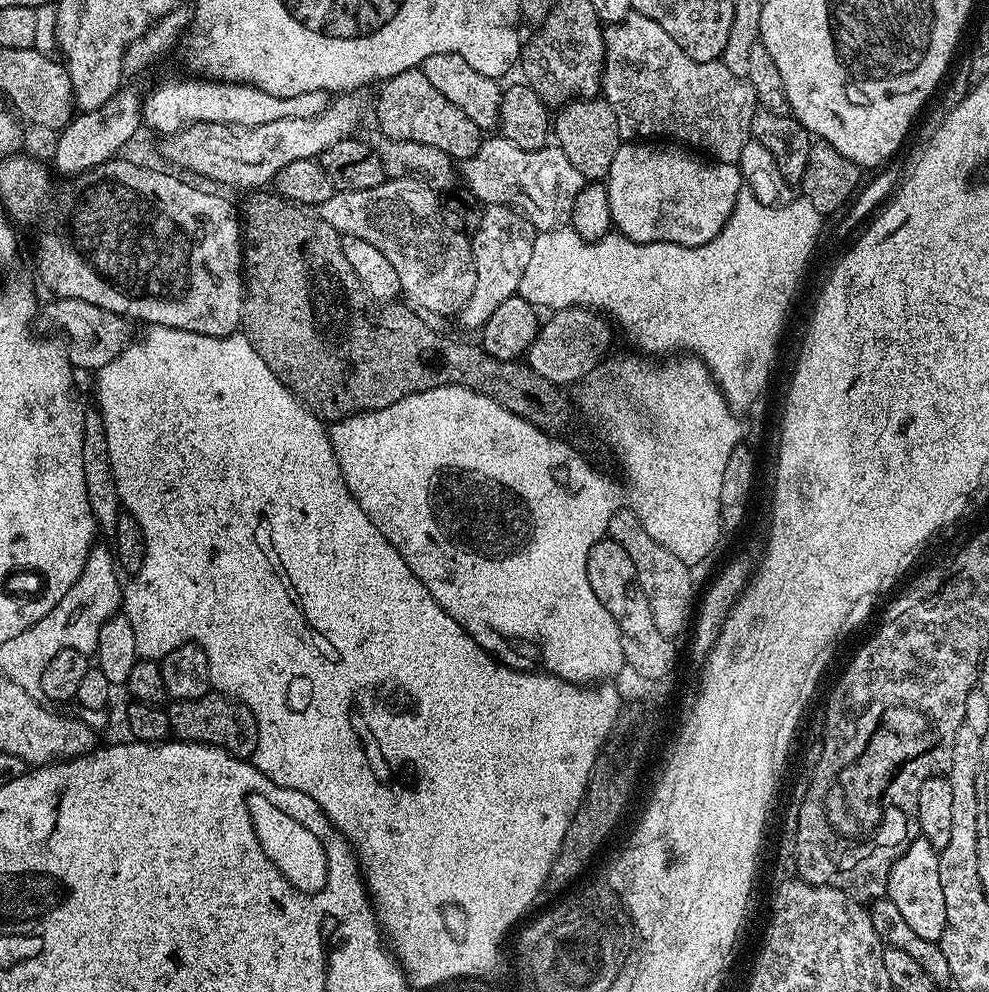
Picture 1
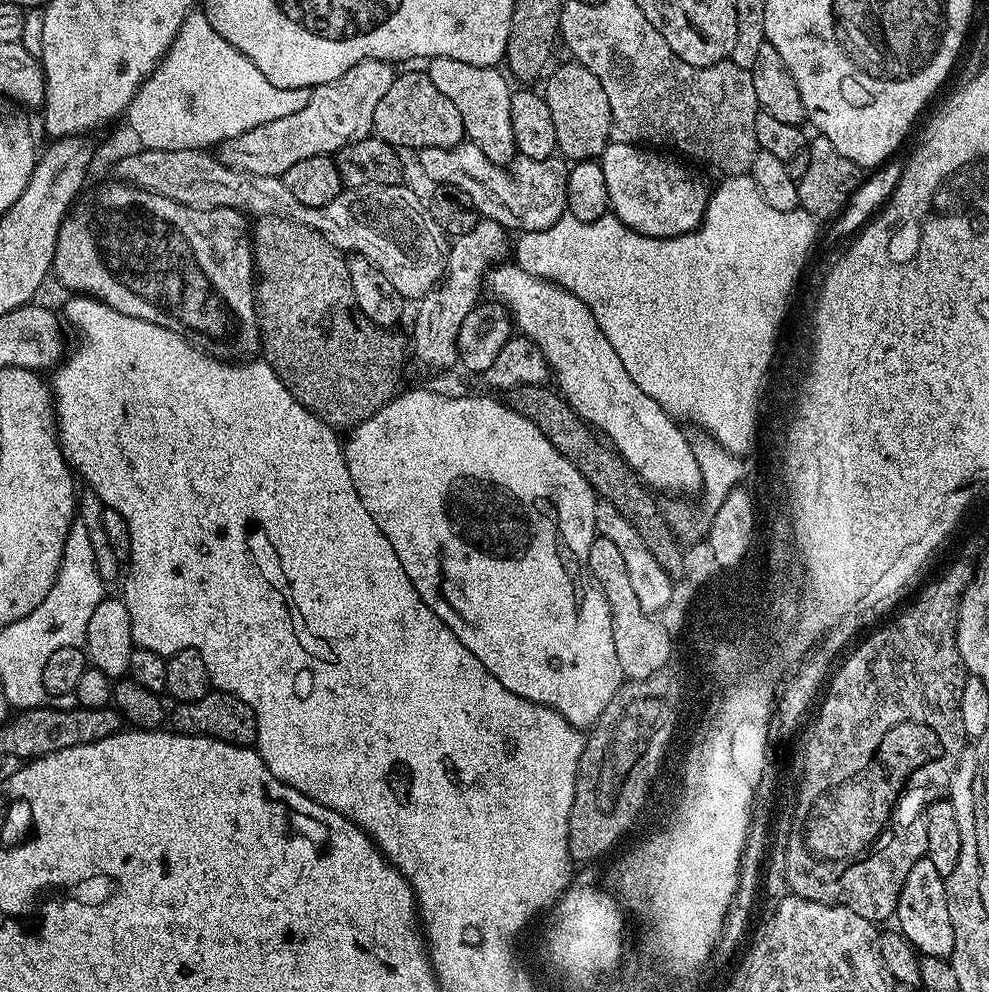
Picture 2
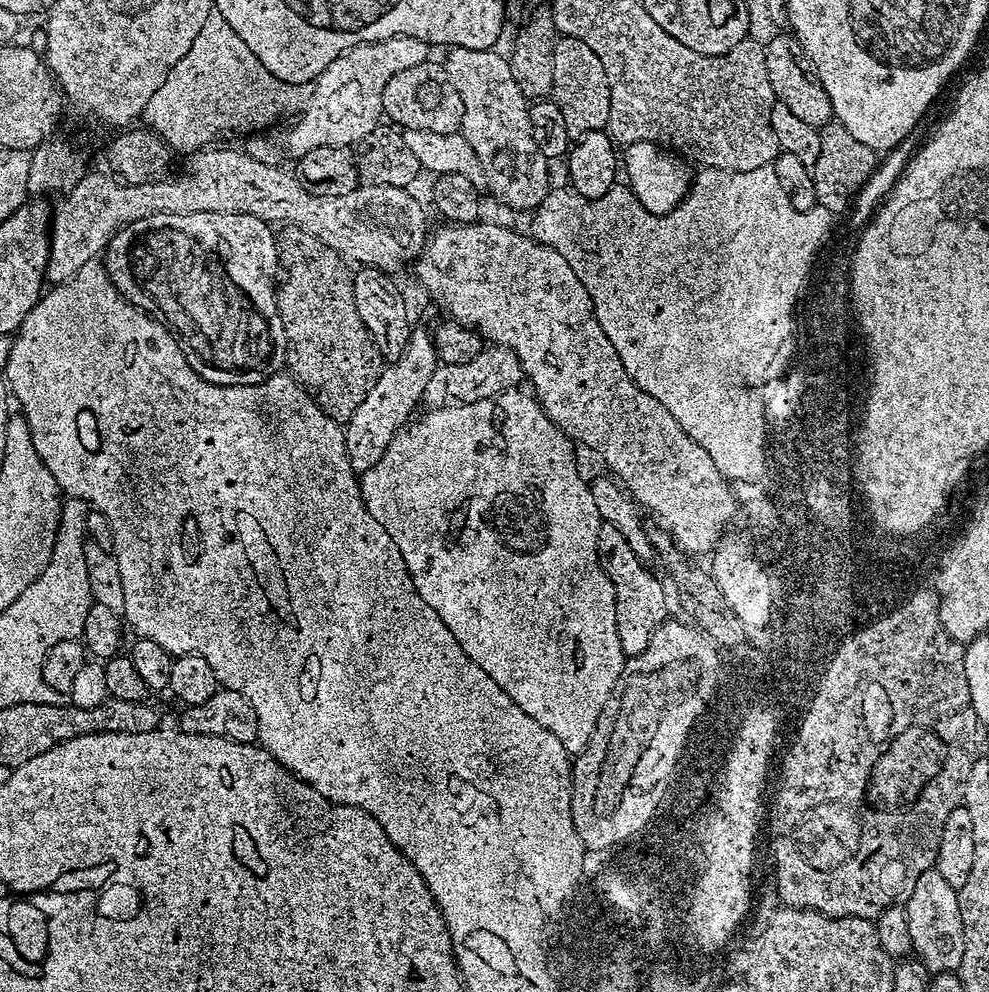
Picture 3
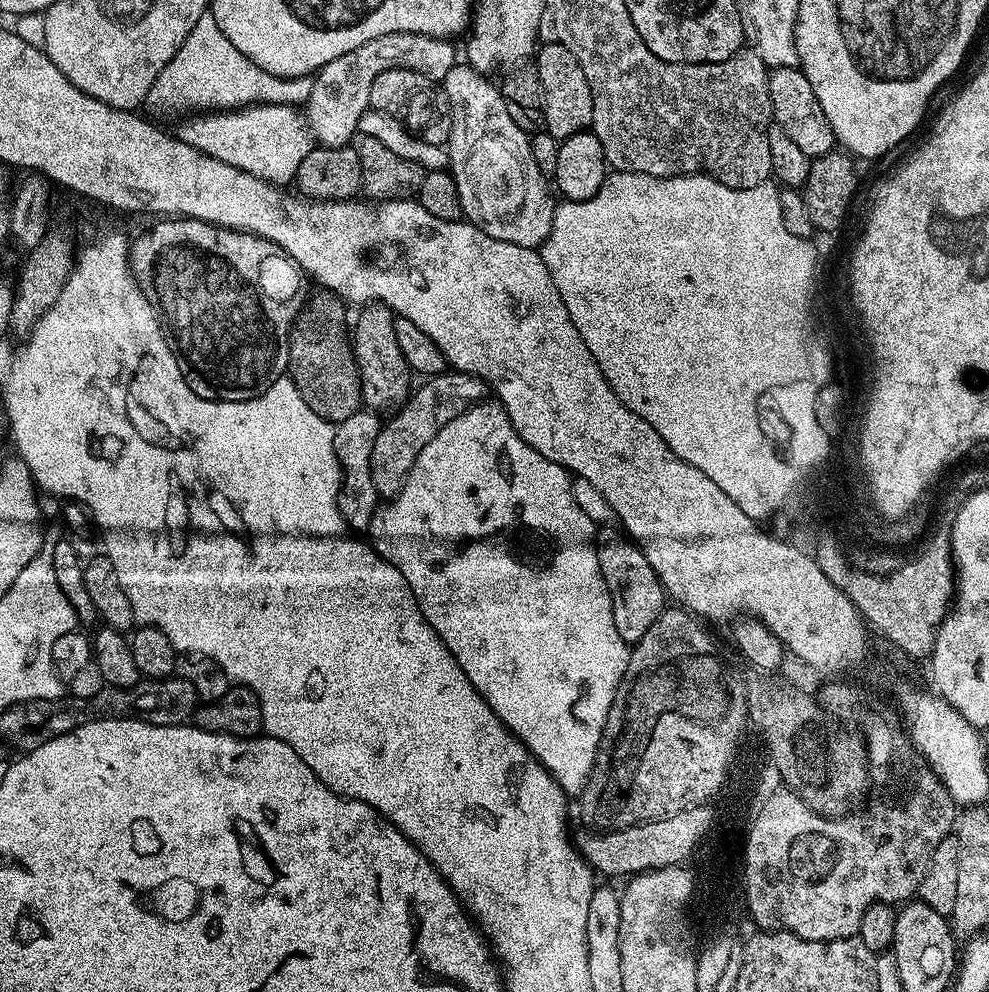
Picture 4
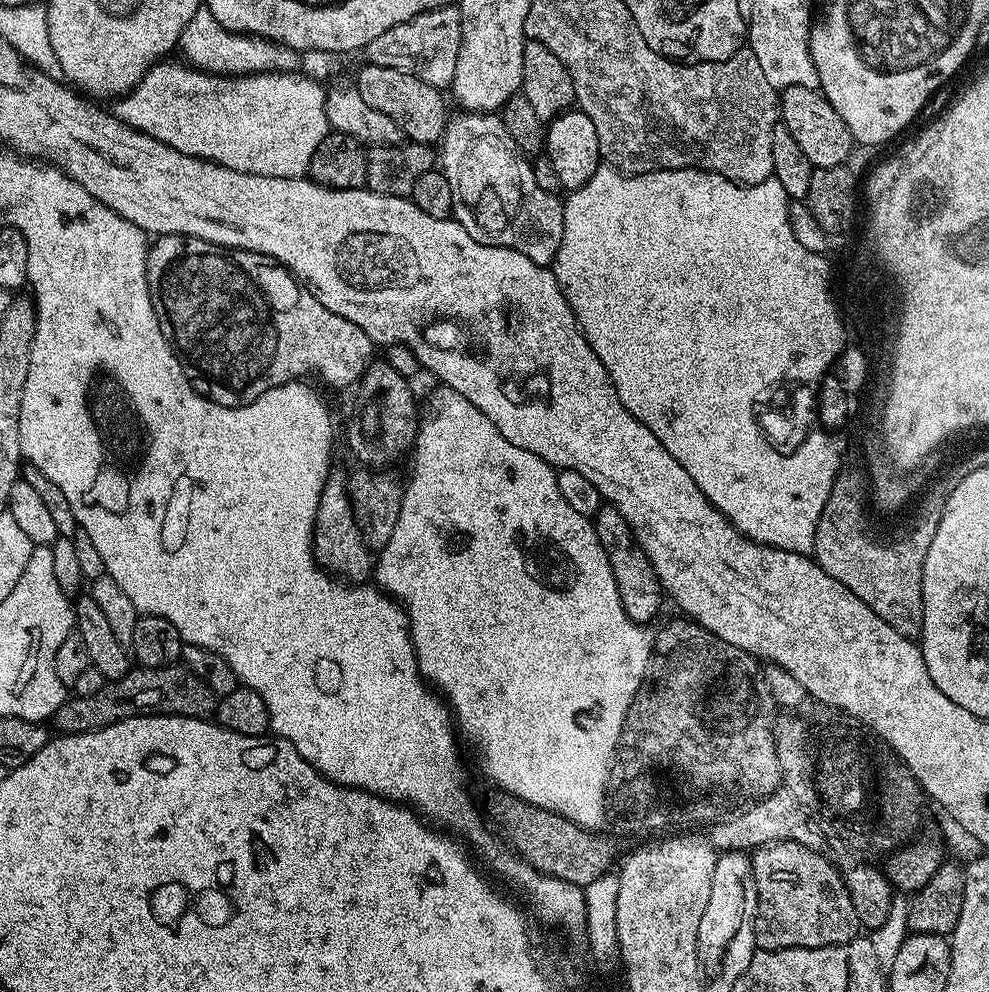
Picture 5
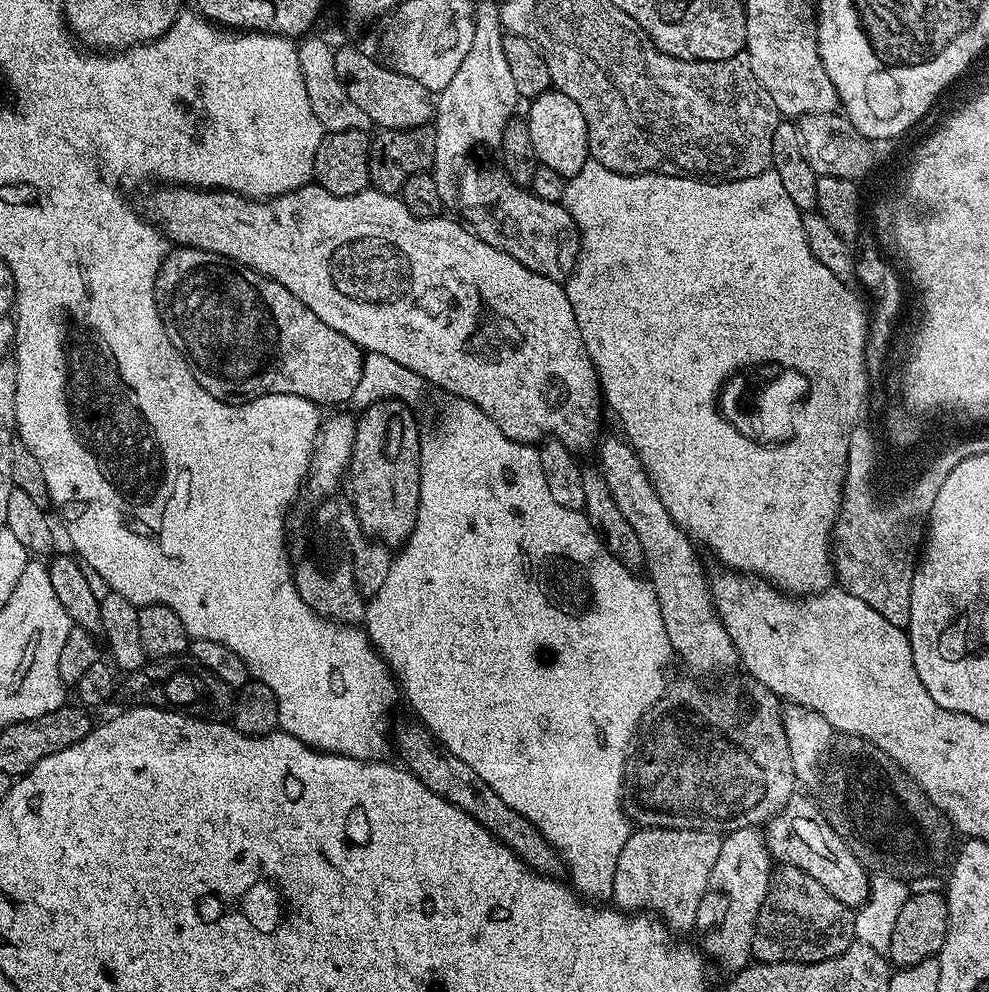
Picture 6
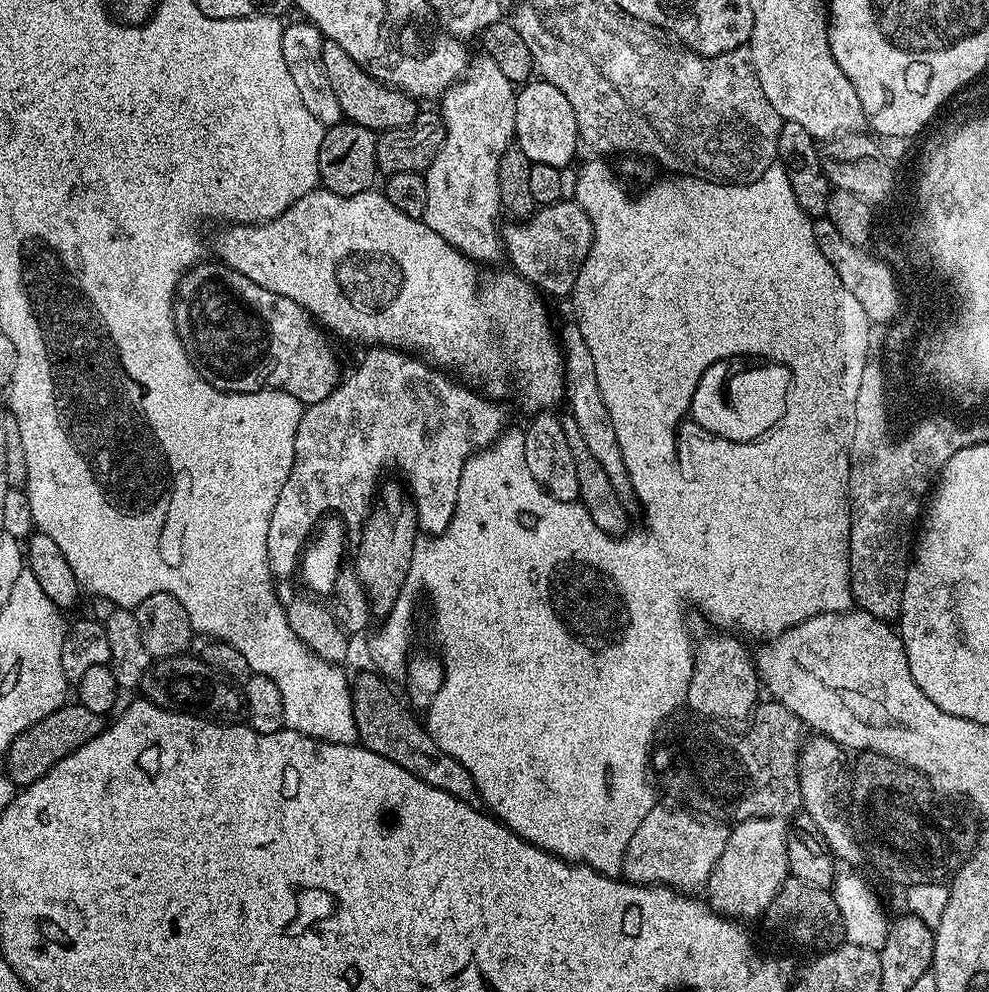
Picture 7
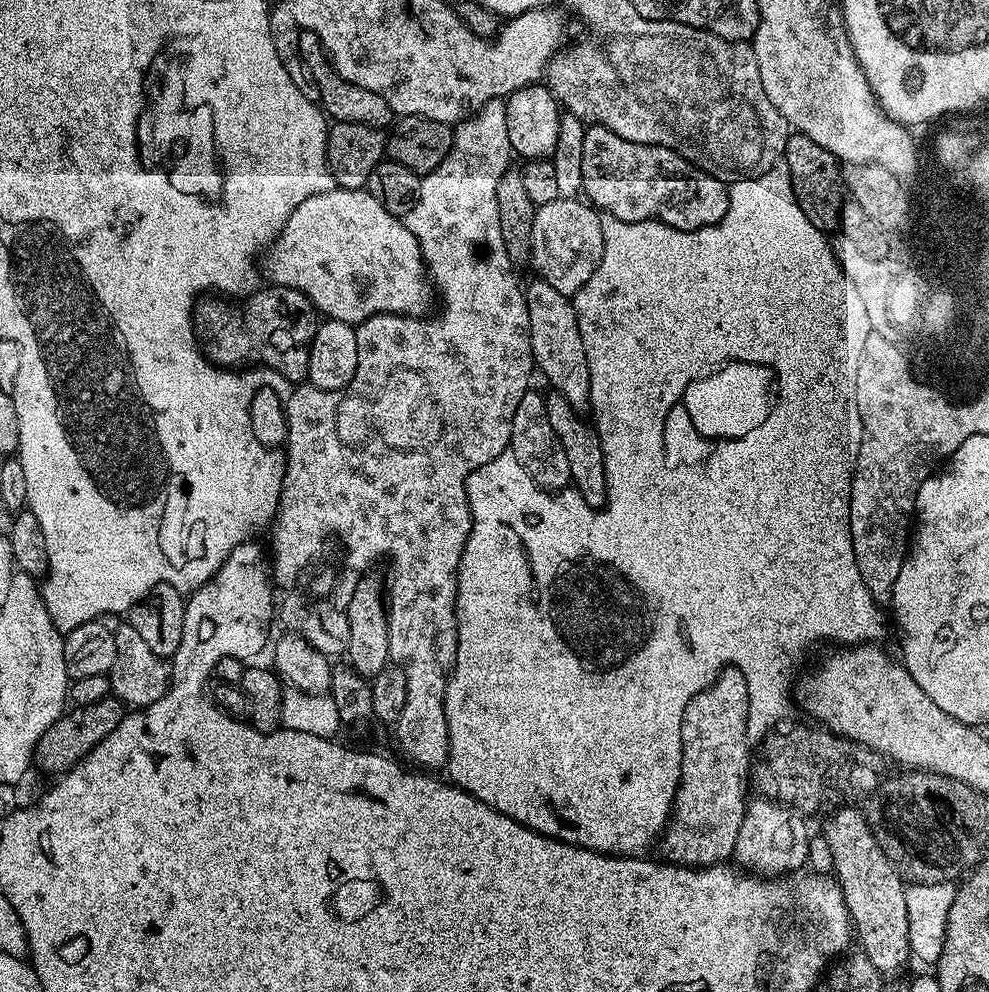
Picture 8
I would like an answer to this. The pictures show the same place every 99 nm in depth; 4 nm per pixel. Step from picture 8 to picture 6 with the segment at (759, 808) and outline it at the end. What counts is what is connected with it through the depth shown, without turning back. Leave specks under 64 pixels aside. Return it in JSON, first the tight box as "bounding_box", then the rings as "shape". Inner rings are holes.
{"bounding_box":[696,828,774,974],"shape":[[[739,828],[727,833],[720,841],[718,858],[714,861],[714,870],[710,870],[710,882],[706,894],[702,898],[702,906],[698,906],[696,928],[704,931],[702,951],[713,965],[725,968],[728,974],[735,974],[747,968],[753,959],[752,932],[756,928],[756,915],[768,893],[770,878],[774,871],[772,854],[768,850],[768,841],[763,831],[756,828]]]}

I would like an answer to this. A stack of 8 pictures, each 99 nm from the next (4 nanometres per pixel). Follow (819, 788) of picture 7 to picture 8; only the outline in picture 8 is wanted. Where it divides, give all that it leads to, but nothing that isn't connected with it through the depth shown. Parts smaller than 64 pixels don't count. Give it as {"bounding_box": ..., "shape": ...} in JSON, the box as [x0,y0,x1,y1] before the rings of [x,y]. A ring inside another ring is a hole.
{"bounding_box":[828,815,910,974],"shape":[[[863,815],[844,816],[832,828],[833,836],[828,840],[828,856],[832,859],[834,879],[840,885],[844,901],[848,907],[848,919],[854,929],[854,936],[860,939],[859,951],[874,962],[874,966],[881,974],[896,972],[907,960],[910,960],[908,950],[908,935],[910,934],[910,922],[906,918],[906,887],[905,881],[896,872],[896,868],[886,858],[882,846],[874,838],[872,831],[868,829]]]}

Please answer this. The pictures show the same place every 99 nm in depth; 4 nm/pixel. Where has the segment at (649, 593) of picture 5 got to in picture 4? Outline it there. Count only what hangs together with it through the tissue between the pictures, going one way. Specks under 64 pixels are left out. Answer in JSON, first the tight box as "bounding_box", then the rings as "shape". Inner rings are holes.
{"bounding_box":[596,526,666,646],"shape":[[[612,526],[601,527],[598,532],[596,553],[604,581],[612,595],[614,626],[618,626],[618,634],[622,634],[626,643],[635,646],[642,638],[642,634],[646,634],[646,630],[654,626],[654,622],[664,611],[666,607],[664,588],[660,585],[658,574],[654,574],[650,562],[644,560],[640,549],[623,531]]]}

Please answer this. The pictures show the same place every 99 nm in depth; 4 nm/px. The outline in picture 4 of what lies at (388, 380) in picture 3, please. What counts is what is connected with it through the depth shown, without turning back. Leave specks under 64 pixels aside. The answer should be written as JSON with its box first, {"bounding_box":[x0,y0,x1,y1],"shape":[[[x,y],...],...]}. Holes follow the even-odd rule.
{"bounding_box":[332,410,381,534],"shape":[[[361,410],[350,414],[350,418],[339,421],[332,430],[334,454],[338,458],[342,481],[338,494],[338,510],[345,524],[356,534],[369,531],[372,516],[378,507],[374,482],[370,478],[370,453],[374,451],[374,438],[378,438],[381,427],[381,417],[375,411]]]}

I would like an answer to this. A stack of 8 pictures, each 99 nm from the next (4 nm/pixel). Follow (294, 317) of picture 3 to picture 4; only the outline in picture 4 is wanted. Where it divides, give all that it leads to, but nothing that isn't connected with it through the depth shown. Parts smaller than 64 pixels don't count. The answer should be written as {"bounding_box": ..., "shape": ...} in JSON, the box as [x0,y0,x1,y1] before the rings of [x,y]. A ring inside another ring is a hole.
{"bounding_box":[287,294,361,422],"shape":[[[320,294],[308,304],[304,313],[295,321],[295,331],[288,337],[287,375],[298,386],[306,406],[329,422],[350,418],[361,411],[360,371],[352,356],[352,345],[344,332],[345,301],[339,296]]]}

